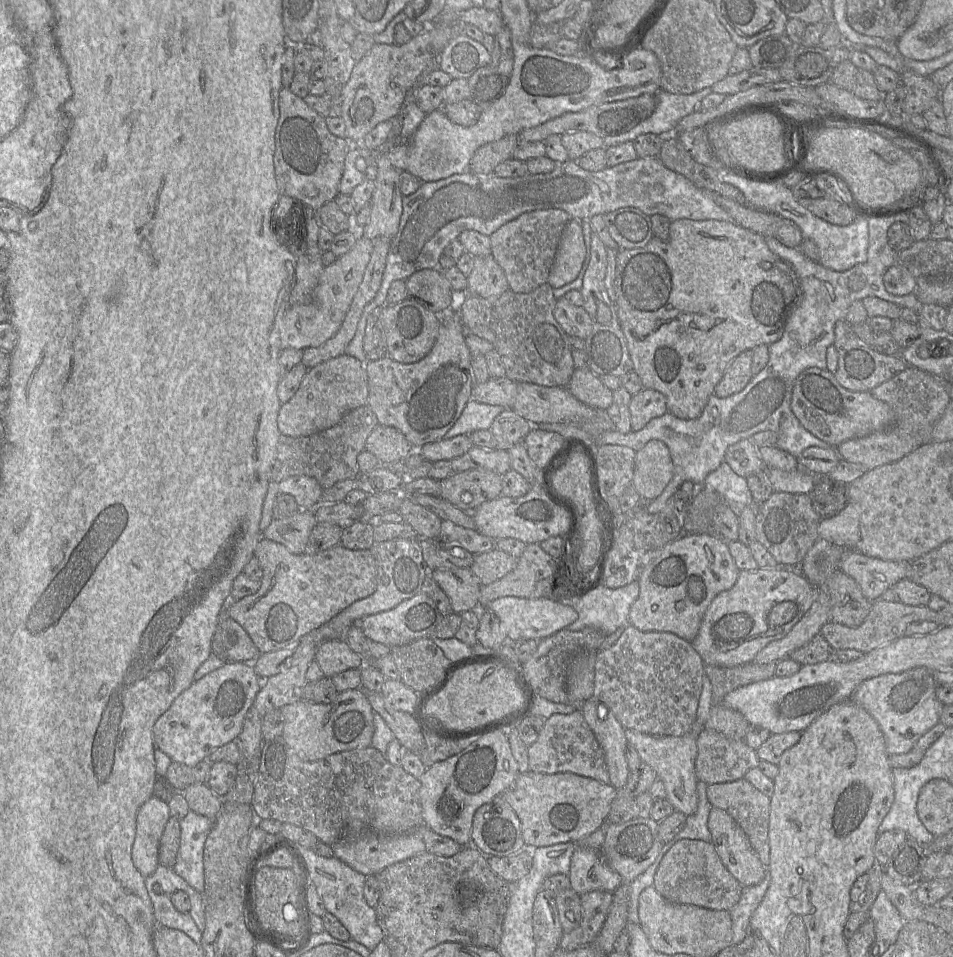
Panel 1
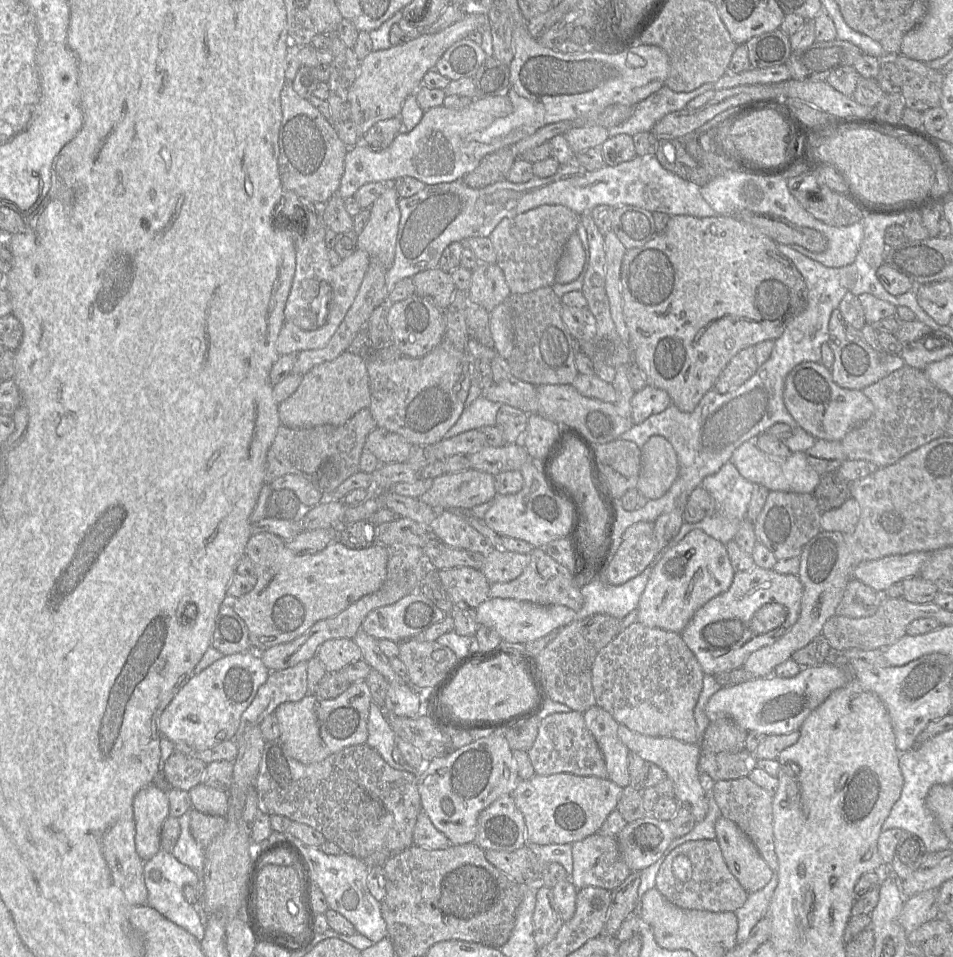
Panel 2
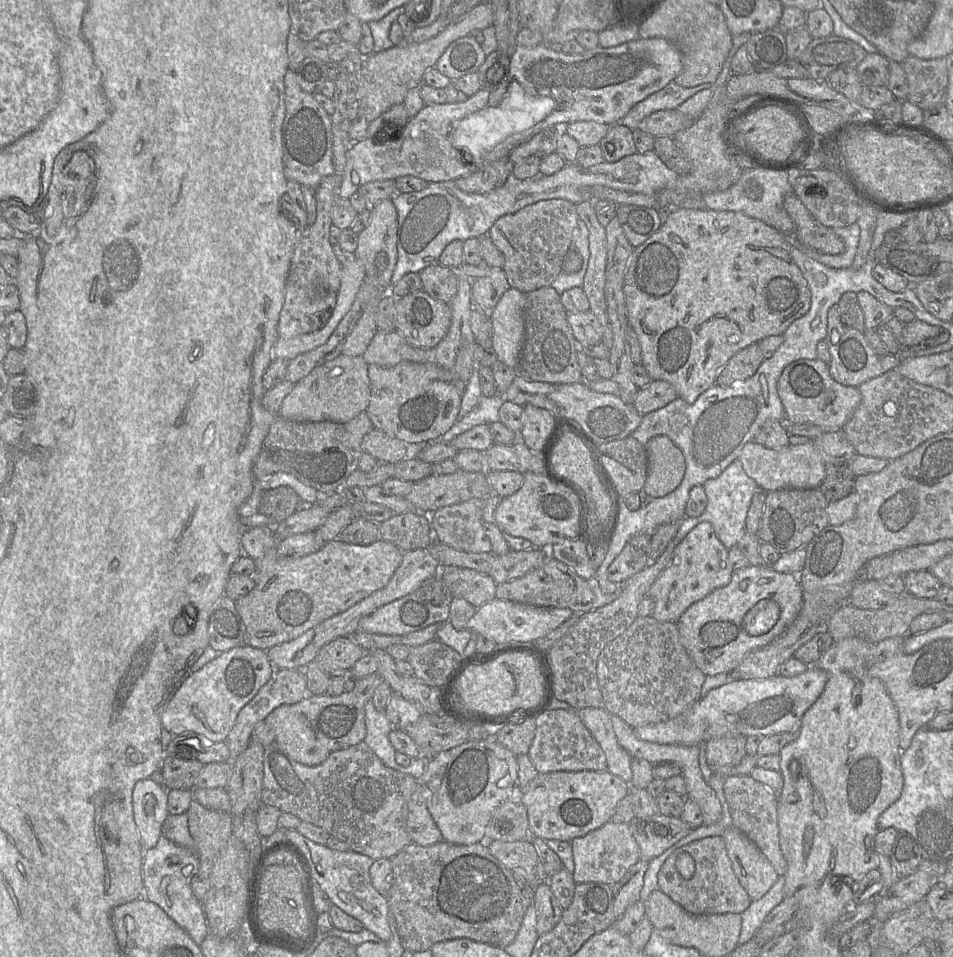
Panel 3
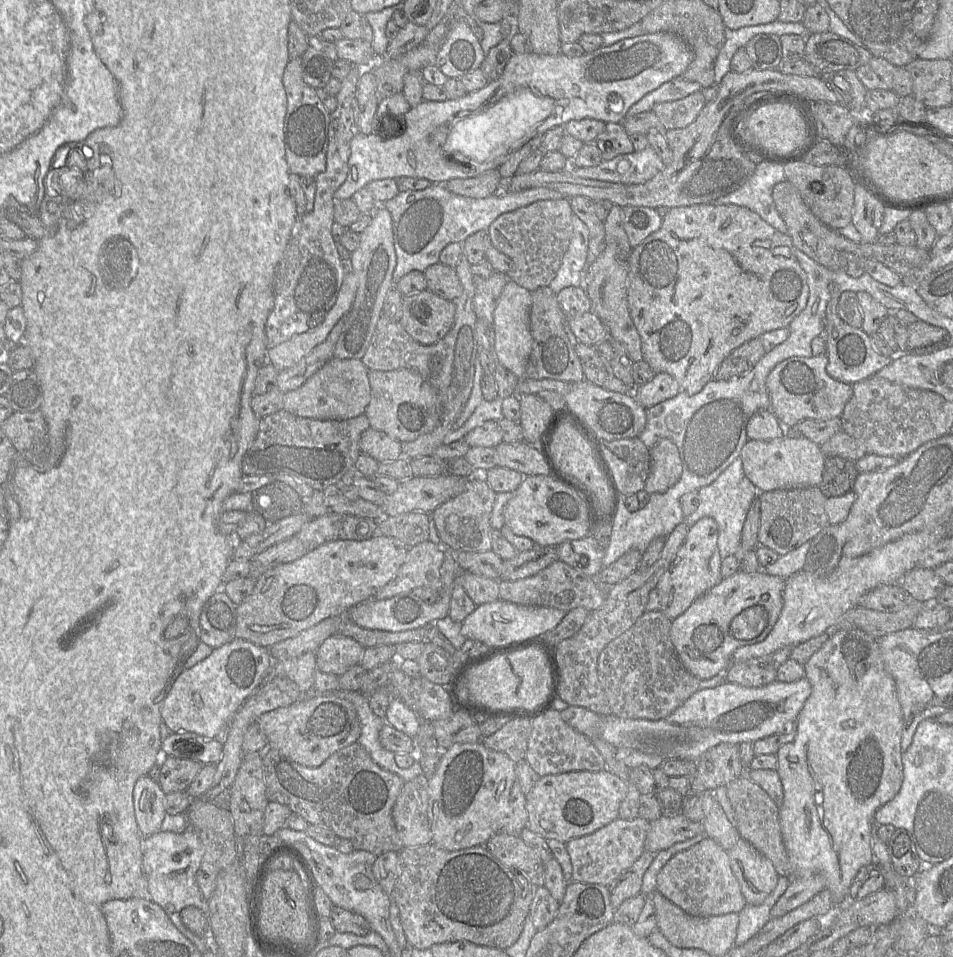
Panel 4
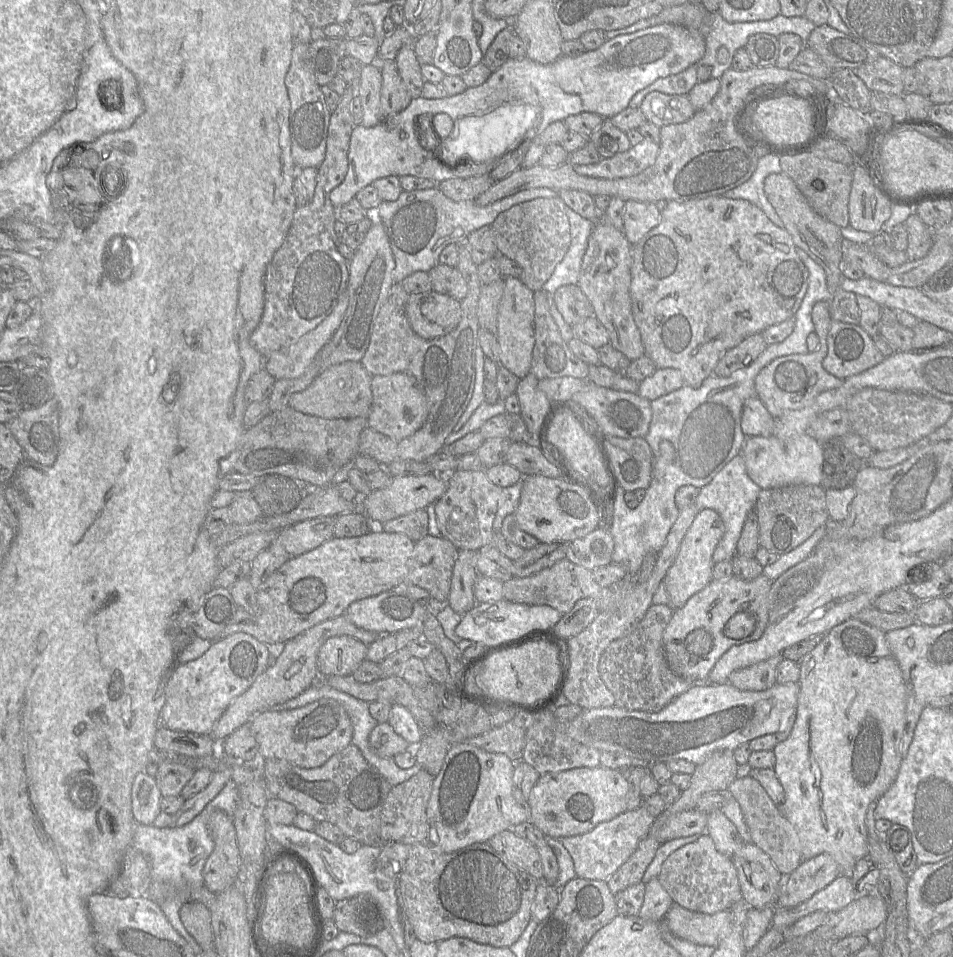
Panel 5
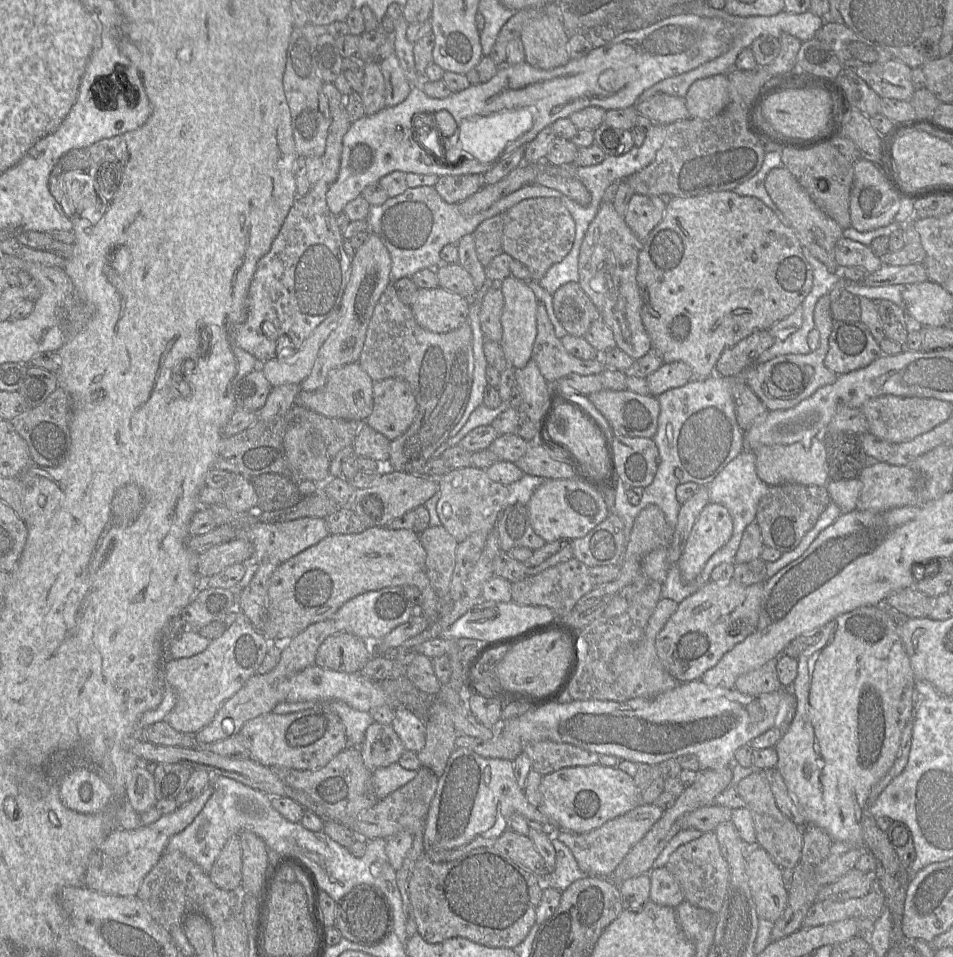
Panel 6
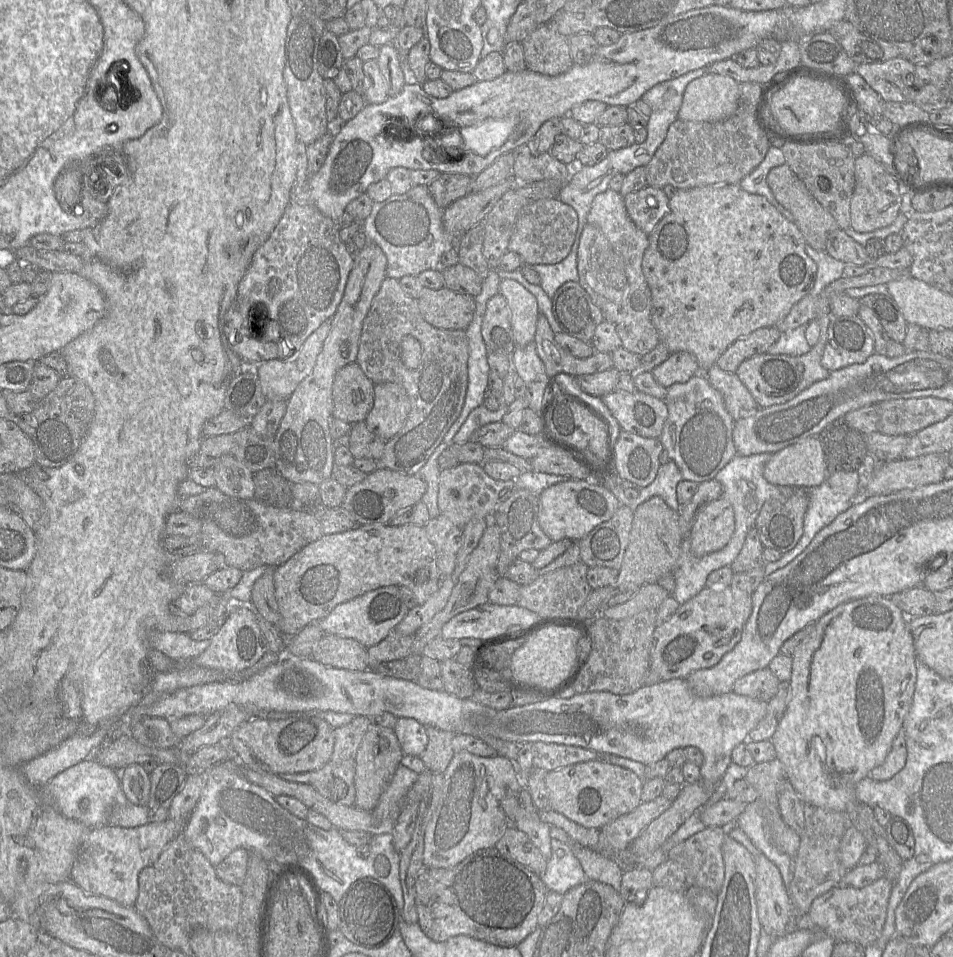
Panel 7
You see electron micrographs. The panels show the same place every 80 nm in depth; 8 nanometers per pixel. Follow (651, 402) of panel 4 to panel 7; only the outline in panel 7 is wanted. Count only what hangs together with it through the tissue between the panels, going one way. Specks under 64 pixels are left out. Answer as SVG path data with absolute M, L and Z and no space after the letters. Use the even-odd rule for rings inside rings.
M686 351L671 353L650 372L657 383L665 388L675 383L685 383L692 376L701 373L695 356Z

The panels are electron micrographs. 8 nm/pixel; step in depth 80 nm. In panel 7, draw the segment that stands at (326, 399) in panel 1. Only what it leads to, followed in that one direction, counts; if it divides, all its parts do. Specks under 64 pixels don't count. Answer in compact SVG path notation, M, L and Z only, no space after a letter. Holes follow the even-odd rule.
M354 362L345 365L335 374L333 387L333 418L337 418L343 422L354 425L357 422L362 422L373 408L374 404L374 384L364 374L360 366Z

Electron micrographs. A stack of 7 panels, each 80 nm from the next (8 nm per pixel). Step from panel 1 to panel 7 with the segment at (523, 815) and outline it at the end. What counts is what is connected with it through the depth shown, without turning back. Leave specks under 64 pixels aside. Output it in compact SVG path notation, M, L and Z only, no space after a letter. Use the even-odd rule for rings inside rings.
M597 758L549 771L545 775L545 784L551 810L583 827L601 829L642 803L644 779L627 768Z

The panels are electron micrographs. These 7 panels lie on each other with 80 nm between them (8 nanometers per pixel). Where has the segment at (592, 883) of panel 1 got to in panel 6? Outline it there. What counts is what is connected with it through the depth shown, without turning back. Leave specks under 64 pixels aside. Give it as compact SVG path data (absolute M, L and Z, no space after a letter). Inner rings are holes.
M640 803L636 808L605 822L590 832L575 834L567 831L557 831L554 836L571 850L579 868L587 876L611 880L619 863L630 849L645 836L663 813L664 810L655 804Z

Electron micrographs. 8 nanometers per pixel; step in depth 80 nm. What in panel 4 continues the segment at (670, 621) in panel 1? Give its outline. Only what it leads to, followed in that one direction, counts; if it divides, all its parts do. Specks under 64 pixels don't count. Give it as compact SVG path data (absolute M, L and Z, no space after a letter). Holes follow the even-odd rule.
M711 517L699 519L689 528L688 534L678 549L675 558L662 574L656 589L660 597L660 611L670 620L684 613L700 596L718 584L722 579L718 544L718 525Z

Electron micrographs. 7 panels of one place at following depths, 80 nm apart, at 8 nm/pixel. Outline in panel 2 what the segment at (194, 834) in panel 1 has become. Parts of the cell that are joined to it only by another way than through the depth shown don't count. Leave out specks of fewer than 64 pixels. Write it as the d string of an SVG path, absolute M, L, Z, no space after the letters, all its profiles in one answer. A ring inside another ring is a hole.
M186 811L180 816L178 823L180 834L172 854L179 862L192 869L203 881L205 849L195 841L191 834L190 811Z

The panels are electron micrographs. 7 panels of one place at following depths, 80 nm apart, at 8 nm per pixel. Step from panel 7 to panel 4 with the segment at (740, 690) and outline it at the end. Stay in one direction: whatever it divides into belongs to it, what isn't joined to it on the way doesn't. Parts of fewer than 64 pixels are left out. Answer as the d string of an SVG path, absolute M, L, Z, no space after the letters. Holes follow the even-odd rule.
M784 646L769 655L731 663L725 671L726 681L745 687L762 687L775 681L778 668L790 659L793 647Z

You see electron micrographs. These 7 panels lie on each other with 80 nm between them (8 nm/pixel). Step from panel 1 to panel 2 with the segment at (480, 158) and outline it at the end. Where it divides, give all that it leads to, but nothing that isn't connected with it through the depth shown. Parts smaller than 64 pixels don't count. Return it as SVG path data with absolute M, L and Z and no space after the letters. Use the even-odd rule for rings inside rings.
M515 146L501 148L486 155L479 165L462 180L472 188L483 188L503 179L517 159Z

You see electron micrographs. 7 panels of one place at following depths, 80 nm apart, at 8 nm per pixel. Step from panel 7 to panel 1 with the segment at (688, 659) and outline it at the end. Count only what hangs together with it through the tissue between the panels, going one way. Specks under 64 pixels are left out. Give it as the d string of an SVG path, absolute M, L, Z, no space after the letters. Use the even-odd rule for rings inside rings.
M776 568L741 570L734 586L720 592L707 608L697 636L691 642L705 664L734 667L750 663L767 644L787 635L802 619L818 596L818 589L797 572ZM782 601L797 604L795 617L781 626L771 626L767 617L771 609Z

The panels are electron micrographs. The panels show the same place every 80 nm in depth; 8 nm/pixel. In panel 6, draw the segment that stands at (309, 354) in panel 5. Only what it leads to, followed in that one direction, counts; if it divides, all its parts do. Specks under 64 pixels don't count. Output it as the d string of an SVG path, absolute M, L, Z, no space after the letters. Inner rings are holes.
M339 309L333 311L307 337L297 354L286 348L279 351L274 359L262 363L262 371L272 387L284 384L299 384L308 377L319 349L331 332L337 327Z

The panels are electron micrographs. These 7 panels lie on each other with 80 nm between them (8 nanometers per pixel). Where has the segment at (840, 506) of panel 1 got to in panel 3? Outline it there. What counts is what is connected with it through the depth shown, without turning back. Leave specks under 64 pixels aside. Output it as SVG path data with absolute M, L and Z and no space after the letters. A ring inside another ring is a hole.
M850 462L825 464L825 476L817 488L828 502L838 501L855 491L856 477Z

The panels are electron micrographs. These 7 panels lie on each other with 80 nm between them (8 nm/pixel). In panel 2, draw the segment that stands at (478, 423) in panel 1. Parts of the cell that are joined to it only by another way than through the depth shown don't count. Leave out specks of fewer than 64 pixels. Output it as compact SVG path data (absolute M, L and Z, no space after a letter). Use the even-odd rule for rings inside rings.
M482 394L469 406L465 406L456 423L446 432L443 439L449 439L462 432L496 425L496 416L504 403L488 400Z

